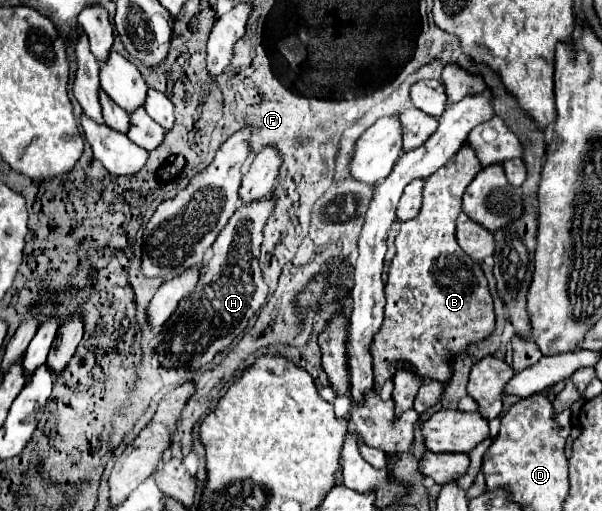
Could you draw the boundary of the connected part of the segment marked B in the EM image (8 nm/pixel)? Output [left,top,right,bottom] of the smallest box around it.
[370,146,496,392]

